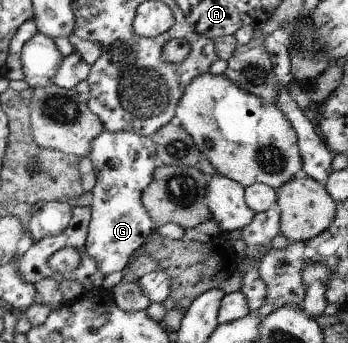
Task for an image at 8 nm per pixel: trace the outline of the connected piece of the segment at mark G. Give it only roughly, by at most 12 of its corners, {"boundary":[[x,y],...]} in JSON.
{"boundary":[[109,132],[88,156],[97,180],[86,251],[125,272],[156,229],[142,195],[151,136]]}

